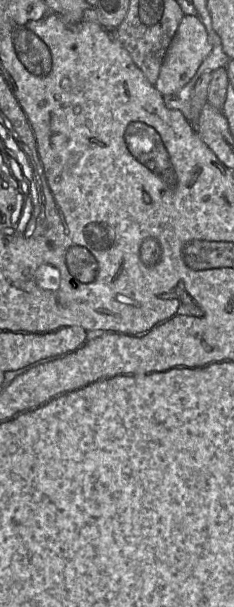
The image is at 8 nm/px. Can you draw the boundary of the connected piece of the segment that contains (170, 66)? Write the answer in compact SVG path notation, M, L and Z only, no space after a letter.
M185 16L168 47L155 89L162 95L179 91L211 53L212 44L198 16Z

